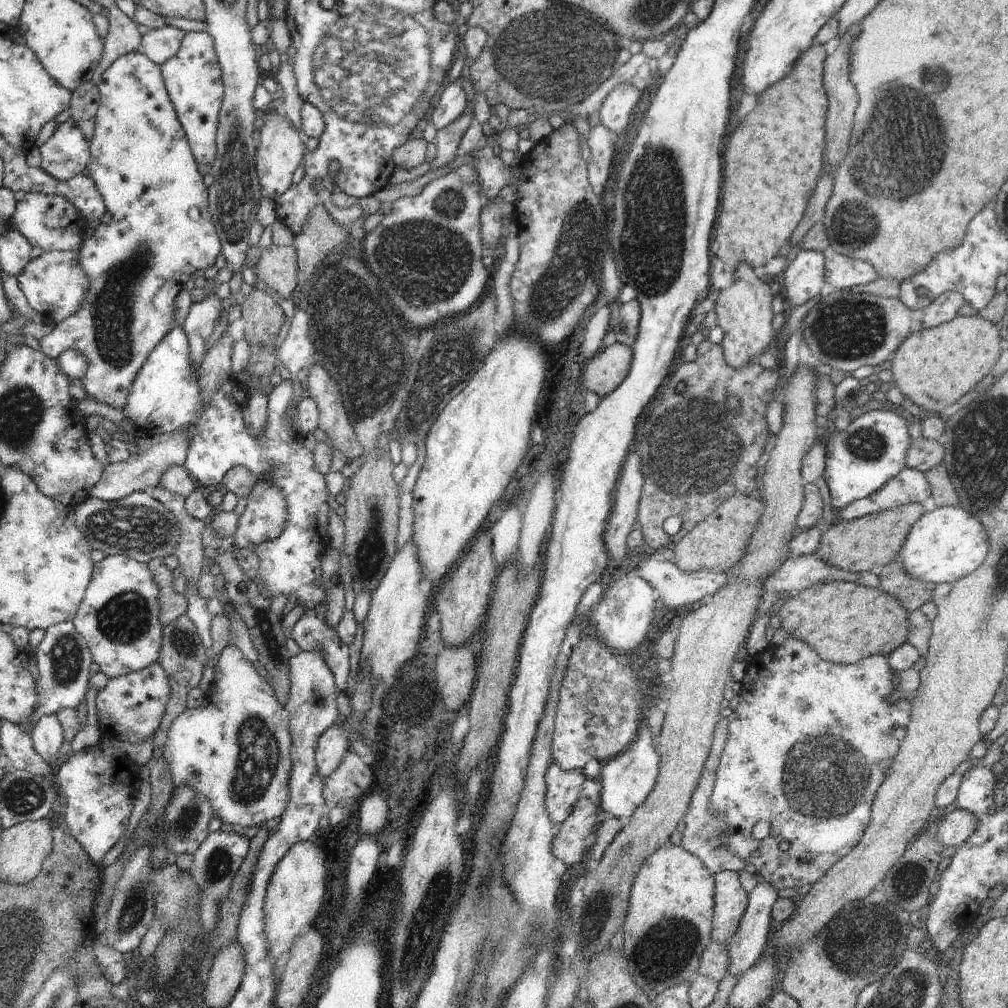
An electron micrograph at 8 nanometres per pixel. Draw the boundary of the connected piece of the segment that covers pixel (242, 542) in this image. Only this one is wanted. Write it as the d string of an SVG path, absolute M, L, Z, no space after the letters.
M257 480L244 513L238 518L235 550L255 552L260 542L275 540L284 531L286 518L284 494L269 482Z

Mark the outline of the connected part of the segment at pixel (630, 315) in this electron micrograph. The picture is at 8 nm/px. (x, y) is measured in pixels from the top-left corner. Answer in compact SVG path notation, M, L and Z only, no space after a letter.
M636 300L622 304L616 312L616 320L610 320L610 331L616 335L618 343L631 347L638 336L641 306Z

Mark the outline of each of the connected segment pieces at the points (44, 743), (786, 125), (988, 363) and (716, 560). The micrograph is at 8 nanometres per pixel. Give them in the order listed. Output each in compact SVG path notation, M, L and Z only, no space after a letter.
M54 714L42 716L29 734L34 751L42 756L46 764L56 767L60 761L60 748L62 748L63 730L58 718Z
M815 43L794 62L792 72L774 86L768 86L758 96L756 108L738 124L732 132L728 148L724 152L724 188L722 202L718 209L712 240L718 242L715 257L725 264L725 270L733 273L739 262L747 262L754 270L761 270L770 258L779 256L779 252L795 232L796 226L804 217L812 190L822 172L822 152L824 152L824 124L828 98L824 91L823 69L827 60L822 44Z
M957 315L950 322L946 322L944 324L940 324L940 326L936 326L936 328L928 328L928 330L918 330L918 332L914 332L914 334L910 334L904 338L904 342L894 350L894 353L891 357L891 369L889 370L892 373L893 381L896 382L896 387L900 390L903 396L907 396L914 402L920 406L924 412L927 414L934 414L937 412L939 415L944 415L950 409L950 406L957 402L964 394L968 394L968 392L972 391L972 388L996 366L996 362L998 362L998 358L1000 358L1000 354L1002 352L1002 346L1004 342L1002 338L1000 338L1000 332L998 332L998 326L990 321L982 318L980 315L975 316L960 316Z
M735 494L727 498L704 521L695 524L692 530L680 539L680 542L674 544L672 547L675 556L674 564L688 573L702 569L716 573L728 572L746 554L748 541L764 511L763 501L750 495Z

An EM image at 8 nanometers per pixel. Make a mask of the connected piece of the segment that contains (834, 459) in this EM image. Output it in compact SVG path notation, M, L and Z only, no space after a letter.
M872 407L854 418L846 430L834 432L826 442L824 480L829 488L832 510L838 513L856 502L882 490L906 467L906 454L912 439L908 421L892 410Z

